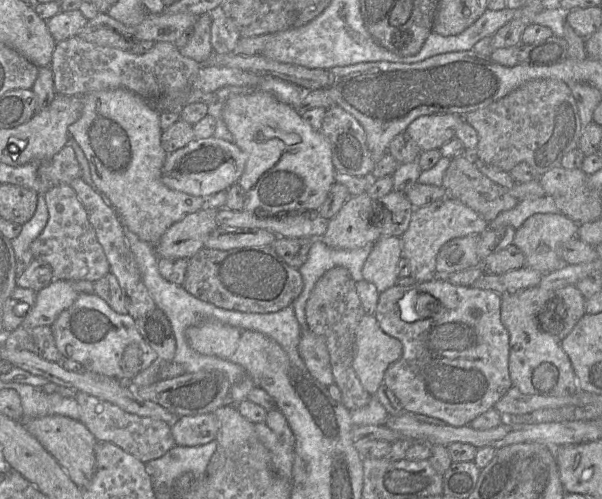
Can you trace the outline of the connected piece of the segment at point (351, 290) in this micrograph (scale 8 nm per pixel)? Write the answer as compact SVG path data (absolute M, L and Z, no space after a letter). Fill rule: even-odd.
M333 267L316 282L305 306L306 328L324 337L330 355L334 383L341 392L341 403L349 411L366 406L372 396L364 389L353 368L356 332L361 319L366 314L355 283L347 268Z

